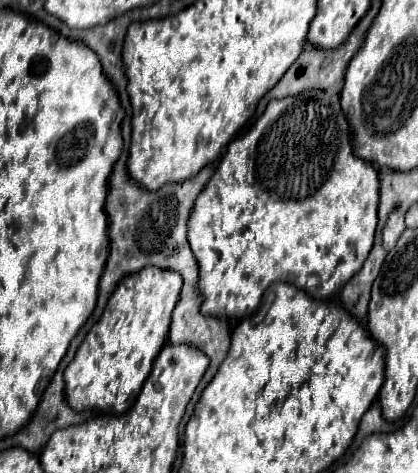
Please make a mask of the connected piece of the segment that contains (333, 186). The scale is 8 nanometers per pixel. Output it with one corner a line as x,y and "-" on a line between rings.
312,89
312,91
304,91
300,95
292,95
280,101
270,101
262,117
252,125
252,129
244,137
228,143
226,153
216,167
216,173
206,183
202,195
196,199
194,211
190,213
188,241
190,241
192,253
200,267
200,281
198,281
200,287
198,289
204,295
202,309
206,311
206,315
216,315
216,317
224,315
224,317
242,319
246,315
252,315
258,309
264,291
276,281
294,283
296,287
302,287
308,295
314,295
314,299
328,299
324,295
338,293
358,273
358,267
362,267
362,263
366,261
366,255
374,243
374,229
378,221
376,213
378,213
378,173
372,163
366,163
354,155
352,131
348,139
348,123
340,107
340,97
328,91

